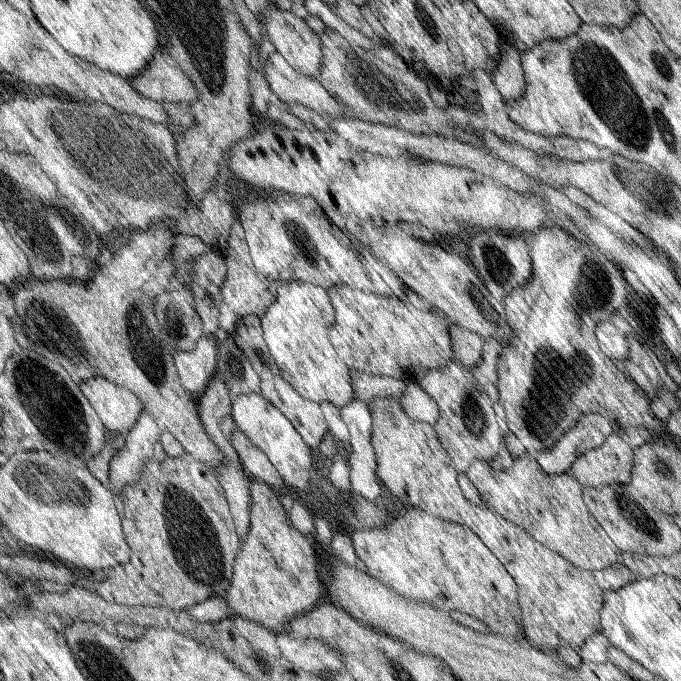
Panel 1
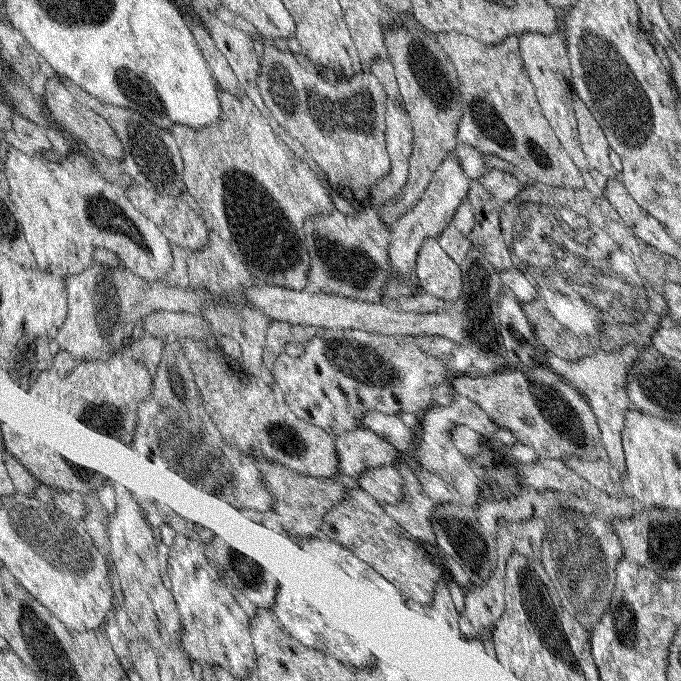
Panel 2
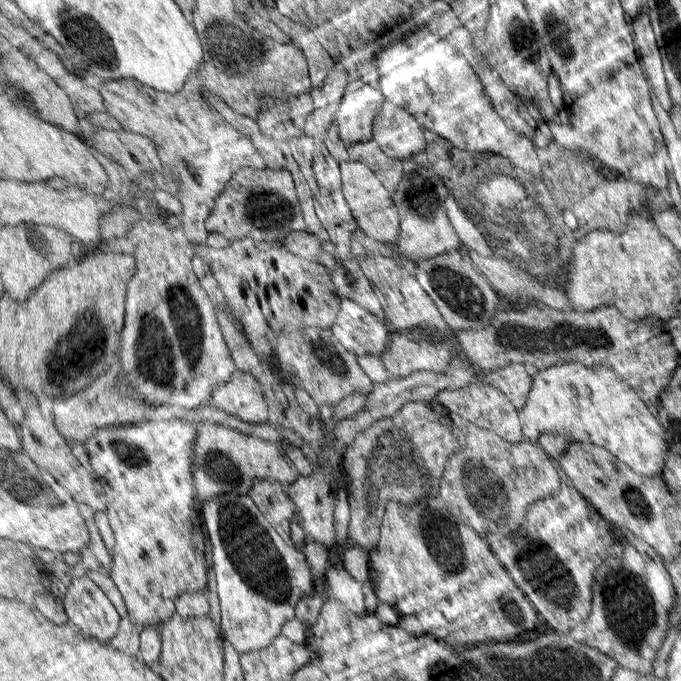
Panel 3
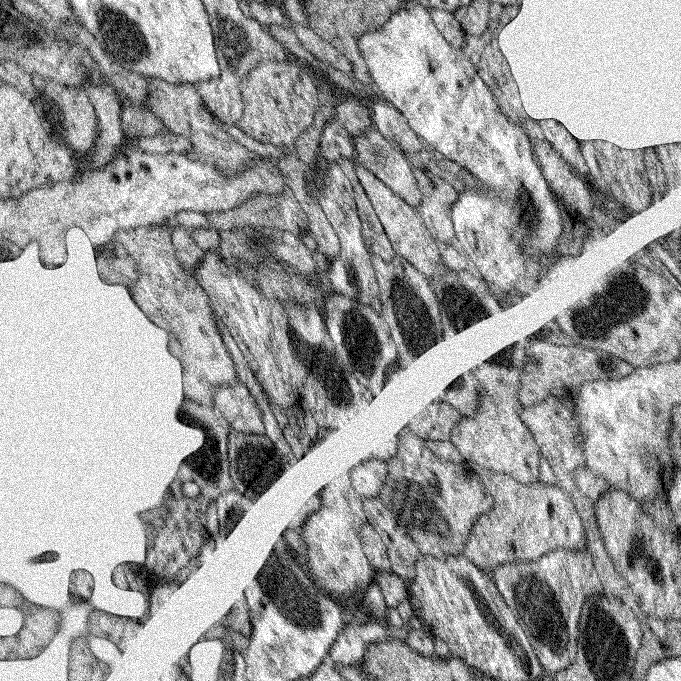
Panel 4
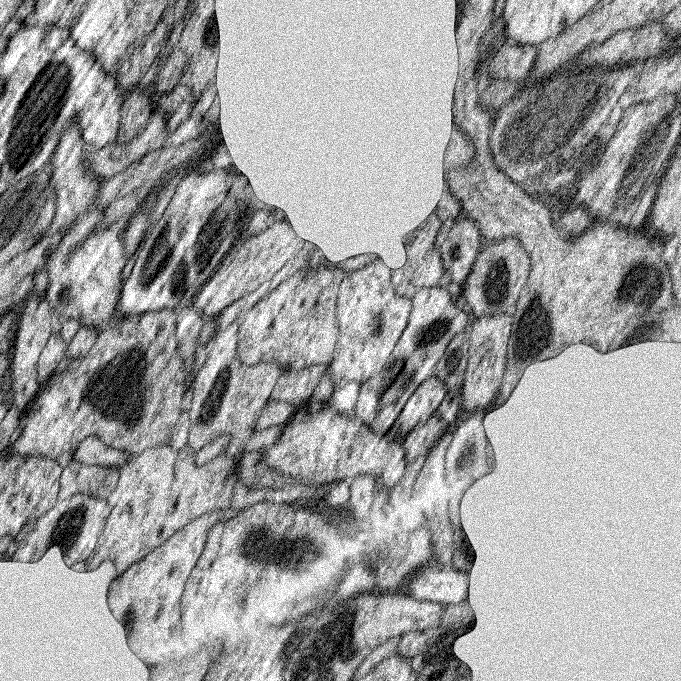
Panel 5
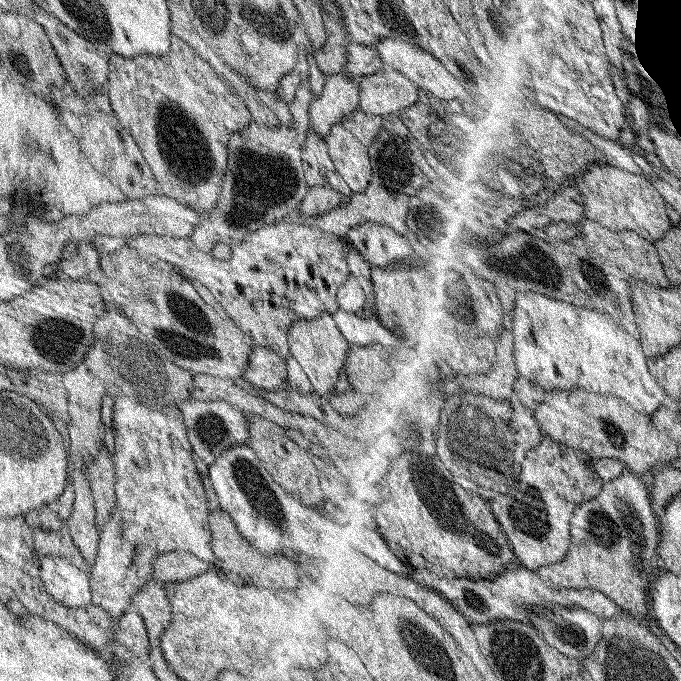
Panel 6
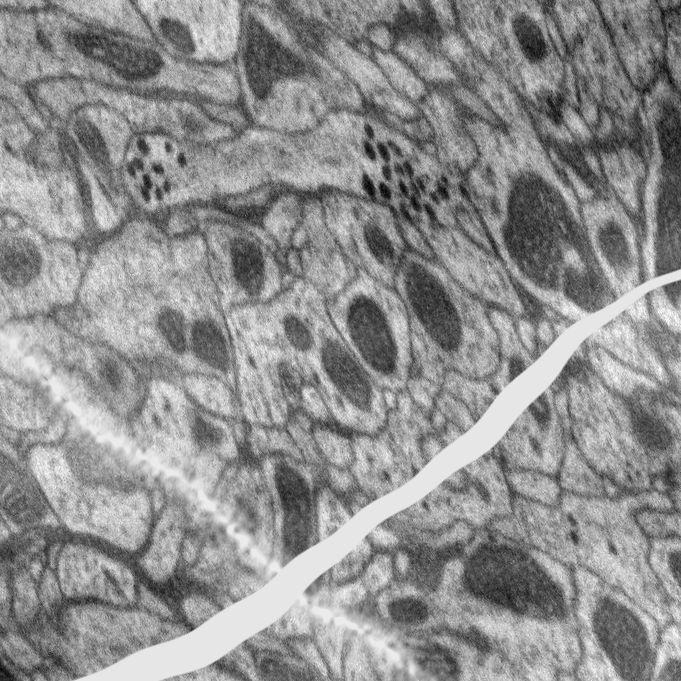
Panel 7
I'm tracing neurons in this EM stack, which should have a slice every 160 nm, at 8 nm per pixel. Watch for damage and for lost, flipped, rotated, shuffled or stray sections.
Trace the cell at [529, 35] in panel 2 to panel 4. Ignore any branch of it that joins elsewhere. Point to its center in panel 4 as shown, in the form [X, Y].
[474, 19]

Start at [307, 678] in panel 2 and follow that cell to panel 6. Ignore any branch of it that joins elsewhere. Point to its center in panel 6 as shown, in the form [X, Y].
[279, 573]

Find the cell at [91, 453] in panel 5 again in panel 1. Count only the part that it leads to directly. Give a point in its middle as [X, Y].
[591, 429]

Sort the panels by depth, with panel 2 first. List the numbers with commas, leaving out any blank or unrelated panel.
2, 6, 3, 4, 7, 5, 1

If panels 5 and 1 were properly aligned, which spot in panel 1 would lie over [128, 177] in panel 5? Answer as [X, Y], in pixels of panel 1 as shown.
[543, 177]

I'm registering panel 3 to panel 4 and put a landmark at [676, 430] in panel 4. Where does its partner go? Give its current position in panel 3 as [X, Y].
[639, 393]

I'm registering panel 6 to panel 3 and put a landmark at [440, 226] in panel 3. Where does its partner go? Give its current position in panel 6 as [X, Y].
[415, 161]

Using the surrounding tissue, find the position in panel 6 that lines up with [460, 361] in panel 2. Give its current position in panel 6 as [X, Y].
[381, 261]

